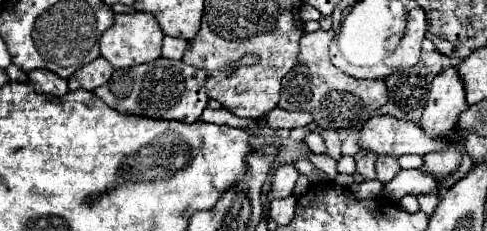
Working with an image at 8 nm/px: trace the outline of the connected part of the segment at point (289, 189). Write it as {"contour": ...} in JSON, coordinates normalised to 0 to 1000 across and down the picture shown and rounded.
{"contour":[[[581,714],[581,723],[573,723],[569,749],[565,749],[556,827],[548,835],[548,870],[556,879],[561,861],[593,853],[593,844],[602,835],[602,810],[606,810],[610,766],[614,766],[614,740],[610,740],[602,714]]]}

